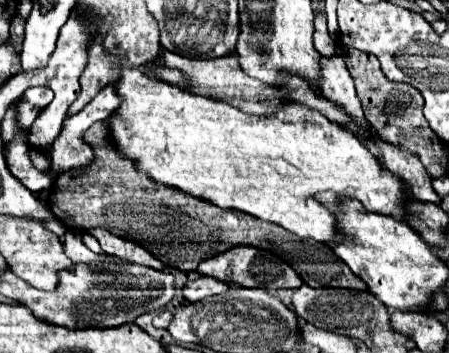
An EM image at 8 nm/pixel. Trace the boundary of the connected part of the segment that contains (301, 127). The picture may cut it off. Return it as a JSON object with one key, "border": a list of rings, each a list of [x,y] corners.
{"border":[[[126,69],[116,81],[116,91],[122,95],[122,105],[110,115],[110,133],[114,145],[126,157],[134,159],[146,175],[162,185],[176,187],[194,197],[206,199],[222,209],[246,211],[258,219],[276,223],[290,233],[322,243],[342,239],[338,233],[338,215],[318,203],[314,197],[322,191],[334,191],[336,195],[356,197],[368,211],[406,221],[408,203],[414,201],[410,187],[402,179],[394,177],[378,159],[368,151],[368,147],[342,125],[326,119],[322,113],[306,109],[296,103],[288,103],[274,115],[248,115],[240,109],[214,101],[202,95],[180,91],[176,85],[156,81],[142,73],[142,69]]]}

